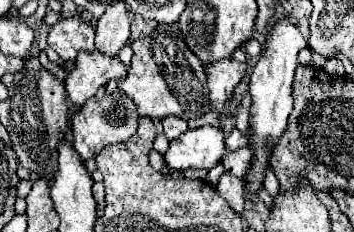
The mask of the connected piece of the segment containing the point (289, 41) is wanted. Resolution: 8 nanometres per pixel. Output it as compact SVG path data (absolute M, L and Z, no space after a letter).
M275 20L273 26L267 30L265 34L265 48L261 52L259 62L255 64L251 78L249 78L249 94L253 98L251 104L251 116L249 116L249 128L253 132L251 140L255 146L255 156L251 162L251 170L247 176L247 184L245 184L245 196L255 196L259 192L259 188L263 186L263 172L269 164L269 156L271 152L265 148L265 140L279 140L279 134L283 134L283 130L287 128L287 118L291 114L291 82L295 76L295 68L297 68L297 54L299 50L309 48L307 38L287 20Z

